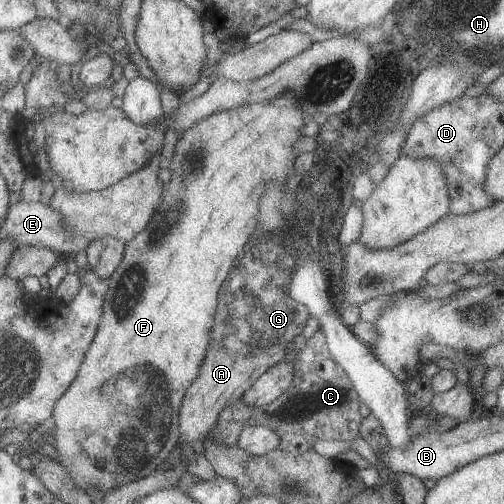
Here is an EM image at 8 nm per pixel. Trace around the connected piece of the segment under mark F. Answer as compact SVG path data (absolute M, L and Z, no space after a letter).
M285 91L283 94L265 99L263 102L245 103L232 109L211 113L209 116L193 122L191 126L183 129L177 136L174 152L168 166L170 179L167 183L162 184L160 201L156 206L157 210L152 213L145 228L134 234L133 238L125 244L122 259L109 278L107 278L109 288L103 299L102 313L96 333L90 342L75 378L71 381L69 388L61 395L61 398L55 401L52 410L56 429L51 437L50 444L53 447L55 446L59 453L59 463L64 465L74 483L87 494L91 492L88 486L96 485L105 494L117 485L135 481L135 478L139 480L143 477L148 477L165 460L171 458L172 448L177 446L179 442L178 410L185 391L190 382L193 382L193 379L197 376L202 358L205 356L210 339L210 330L214 321L219 289L223 281L226 280L227 274L229 274L229 269L233 260L235 260L235 256L241 252L243 244L251 238L251 234L257 228L257 204L259 204L261 194L264 193L263 188L266 187L266 183L271 182L283 185L285 184L287 174L295 170L293 162L295 162L296 154L292 144L300 137L299 129L304 126L304 117L305 114L302 113L297 98L293 96L293 93Z

